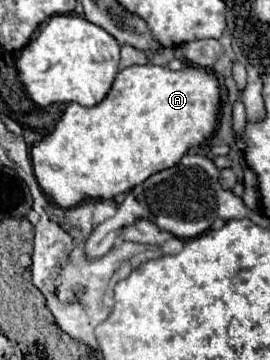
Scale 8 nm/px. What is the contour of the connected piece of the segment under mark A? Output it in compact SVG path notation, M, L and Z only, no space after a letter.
M133 65L115 75L113 87L107 97L93 105L81 107L69 103L61 117L55 121L49 135L35 143L29 151L33 173L39 187L63 209L79 205L87 199L113 199L119 193L141 185L147 177L175 165L191 147L207 141L215 131L219 105L219 81L213 73L197 67L171 71L157 65Z

